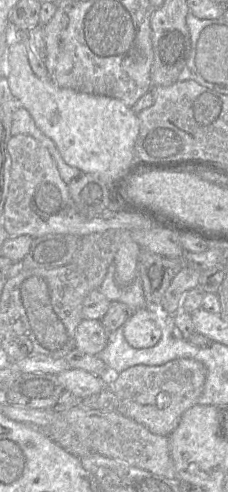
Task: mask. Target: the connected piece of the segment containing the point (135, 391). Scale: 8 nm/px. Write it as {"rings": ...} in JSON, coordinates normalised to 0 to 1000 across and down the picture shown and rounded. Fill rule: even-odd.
{"rings":[[[781,728],[697,744],[596,742],[504,762],[504,772],[469,783],[509,807],[509,835],[610,862],[658,878],[732,886],[776,868],[803,839],[868,821],[904,774],[899,742],[838,728]]]}

